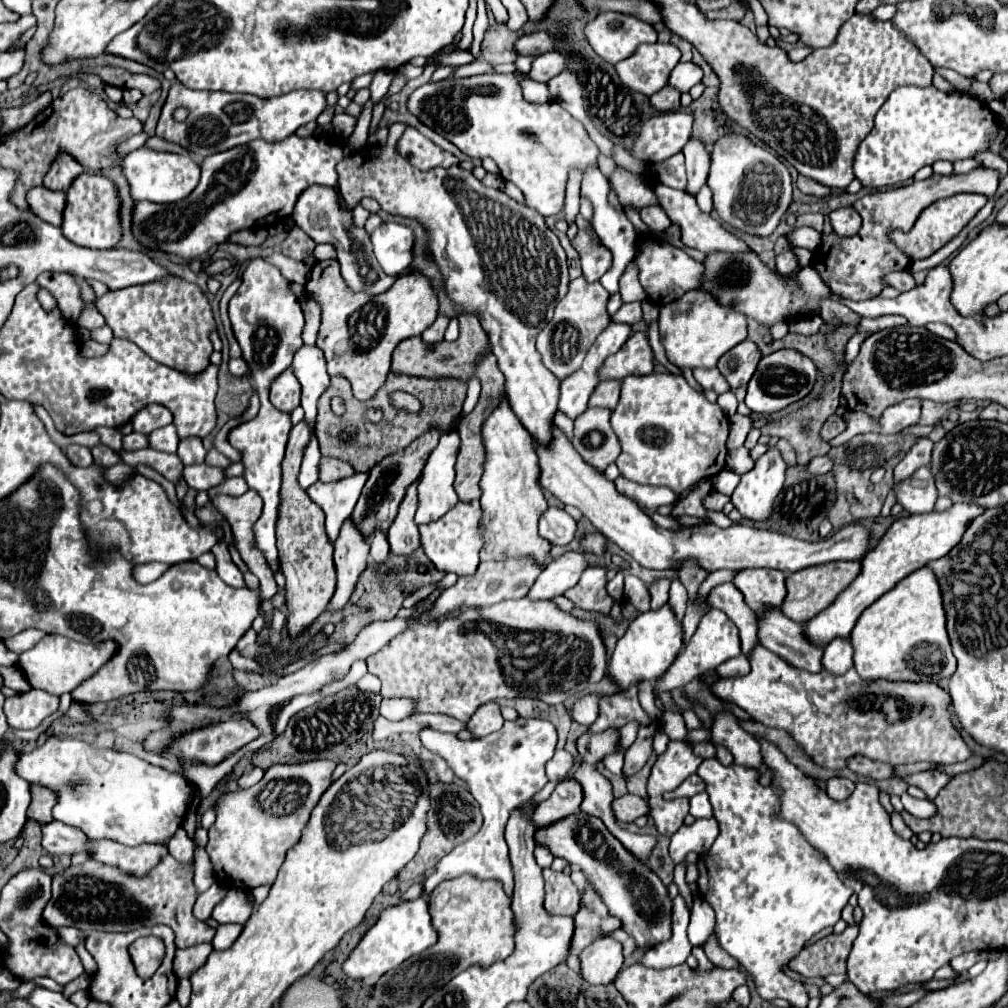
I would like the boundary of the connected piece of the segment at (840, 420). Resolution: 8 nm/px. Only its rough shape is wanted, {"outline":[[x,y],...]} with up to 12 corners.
{"outline":[[841,414],[823,424],[821,438],[829,442],[847,428]]}

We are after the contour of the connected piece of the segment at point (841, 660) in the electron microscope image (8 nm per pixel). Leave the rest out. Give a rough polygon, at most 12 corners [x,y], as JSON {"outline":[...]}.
{"outline":[[849,638],[825,646],[823,668],[843,674],[853,666]]}

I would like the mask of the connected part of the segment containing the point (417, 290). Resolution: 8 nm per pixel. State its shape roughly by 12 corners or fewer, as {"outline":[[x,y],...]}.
{"outline":[[337,260],[311,266],[317,346],[355,398],[385,384],[395,346],[439,310],[431,280],[401,276],[371,296]]}

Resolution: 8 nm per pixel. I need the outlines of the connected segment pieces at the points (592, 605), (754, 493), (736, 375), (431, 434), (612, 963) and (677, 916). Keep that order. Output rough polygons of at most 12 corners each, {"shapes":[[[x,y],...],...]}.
{"shapes":[[[590,566],[563,596],[575,608],[607,616],[607,568]],[[771,438],[731,502],[743,518],[765,522],[785,482]],[[751,340],[721,356],[731,388],[747,386],[761,352]],[[433,430],[371,468],[353,522],[387,532],[439,442]],[[601,938],[581,954],[583,978],[609,984],[623,966],[621,944]],[[673,900],[673,936],[649,948],[641,962],[655,970],[683,964],[693,950],[689,910]]]}

